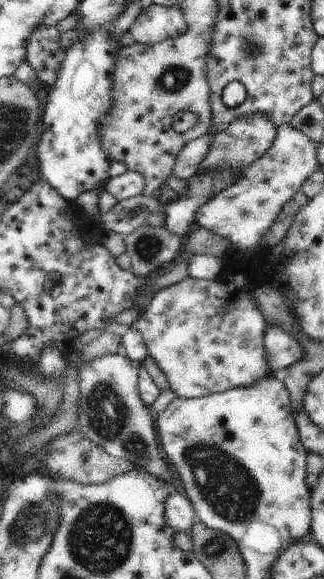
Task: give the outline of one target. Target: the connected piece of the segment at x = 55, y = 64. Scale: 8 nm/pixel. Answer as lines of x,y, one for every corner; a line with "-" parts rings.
37,26
26,47
26,60
45,86
55,84
65,51
59,45
59,30
52,26

